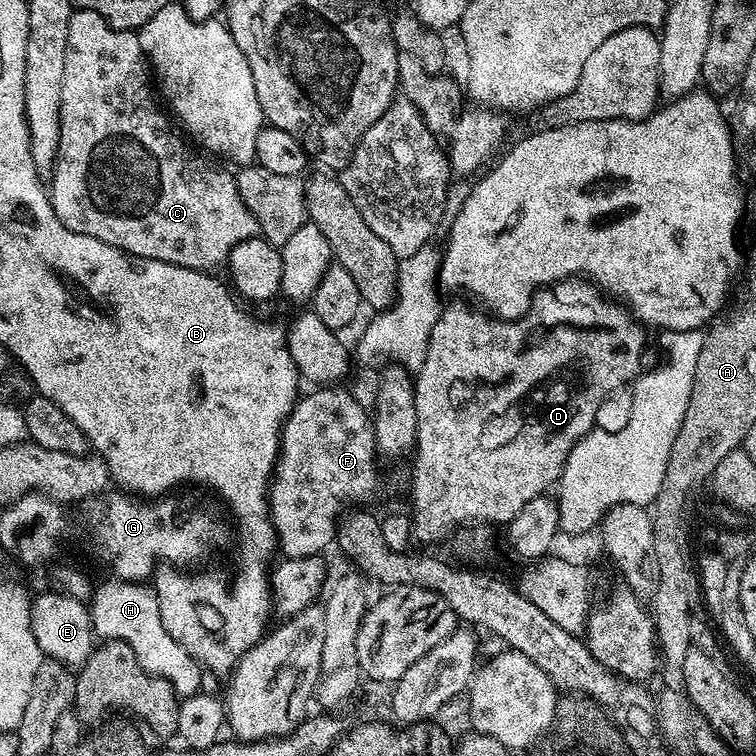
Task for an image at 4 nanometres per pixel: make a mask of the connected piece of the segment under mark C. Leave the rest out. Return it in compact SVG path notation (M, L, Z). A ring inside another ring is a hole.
M85 8L73 11L69 18L69 30L66 33L65 65L62 75L62 100L61 100L61 136L60 145L57 148L55 168L50 177L50 199L52 209L61 222L70 230L78 234L86 234L90 238L98 238L98 242L106 242L118 250L127 252L129 256L136 256L139 260L157 260L158 262L170 262L174 266L193 268L196 272L211 273L212 268L227 265L230 250L238 246L238 242L246 242L250 237L259 233L260 227L246 210L242 198L236 189L233 173L223 172L215 168L207 155L201 154L195 147L187 148L184 145L185 137L172 129L170 121L164 117L165 109L156 105L152 97L154 92L154 80L150 75L148 57L145 56L140 45L139 35L135 31L123 28L111 28L97 12L91 12Z

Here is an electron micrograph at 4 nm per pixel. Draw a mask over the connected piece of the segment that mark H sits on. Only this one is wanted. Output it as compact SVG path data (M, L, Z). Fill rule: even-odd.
M109 579L109 584L99 585L100 616L98 612L98 632L104 640L121 640L134 650L134 658L138 658L145 670L152 676L161 676L168 680L176 691L177 697L187 698L197 695L200 688L201 665L170 634L166 634L166 626L162 626L162 614L158 614L158 598L155 587L144 582Z

